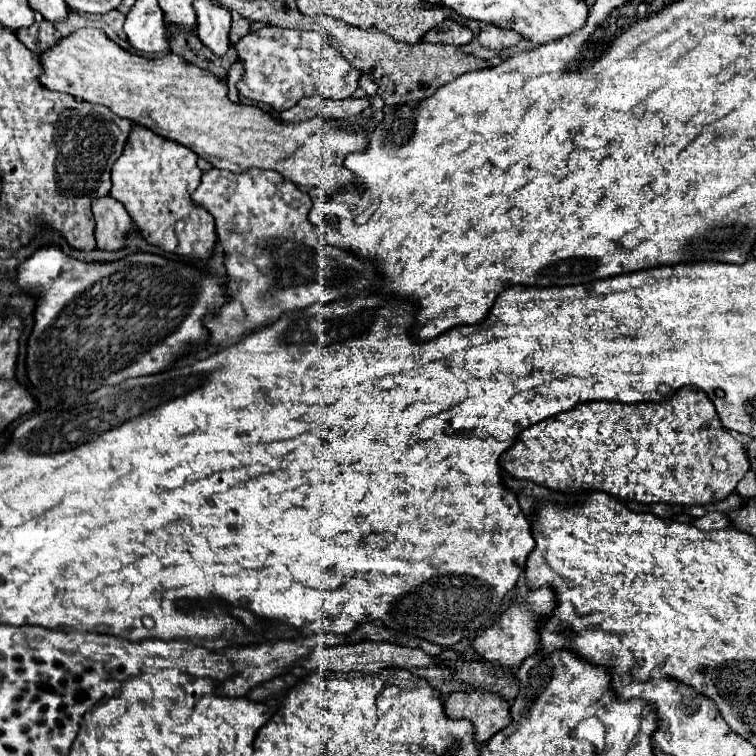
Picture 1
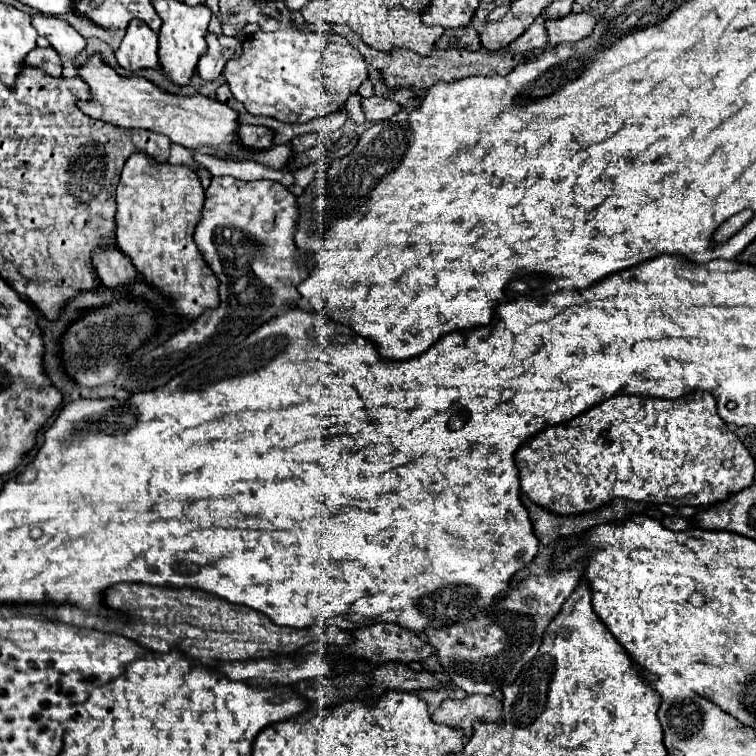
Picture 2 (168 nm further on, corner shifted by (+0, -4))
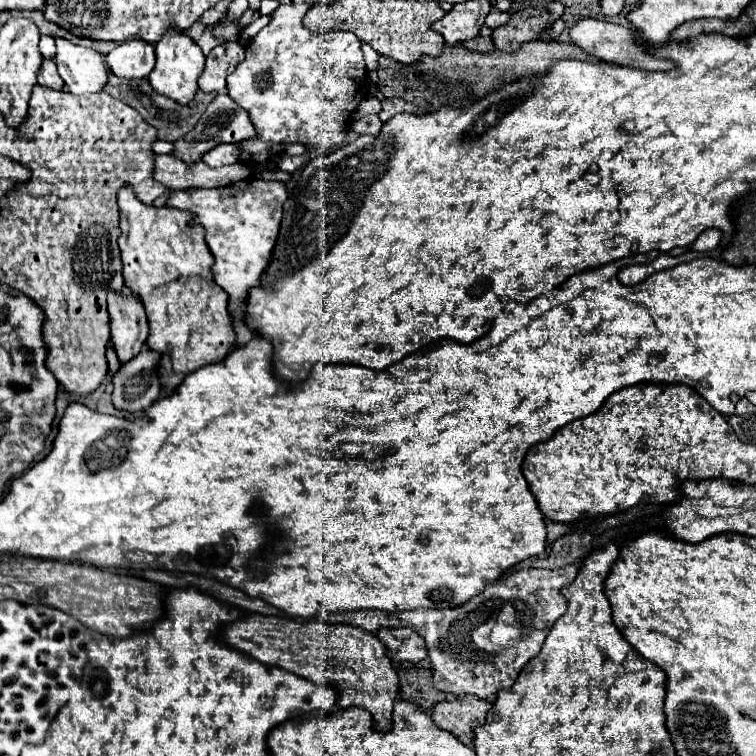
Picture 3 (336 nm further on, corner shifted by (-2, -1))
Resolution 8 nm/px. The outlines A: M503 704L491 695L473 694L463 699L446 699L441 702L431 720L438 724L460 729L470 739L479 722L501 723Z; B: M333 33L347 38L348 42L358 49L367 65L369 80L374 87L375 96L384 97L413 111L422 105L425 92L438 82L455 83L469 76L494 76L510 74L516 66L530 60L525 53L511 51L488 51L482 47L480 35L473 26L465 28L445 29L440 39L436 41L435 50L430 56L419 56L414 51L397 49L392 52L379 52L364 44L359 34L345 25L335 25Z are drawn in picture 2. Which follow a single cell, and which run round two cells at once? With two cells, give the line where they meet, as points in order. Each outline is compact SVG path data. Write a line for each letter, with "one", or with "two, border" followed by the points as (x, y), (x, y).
A: one
B: two, border (482, 47), (476, 50), (435, 48)

